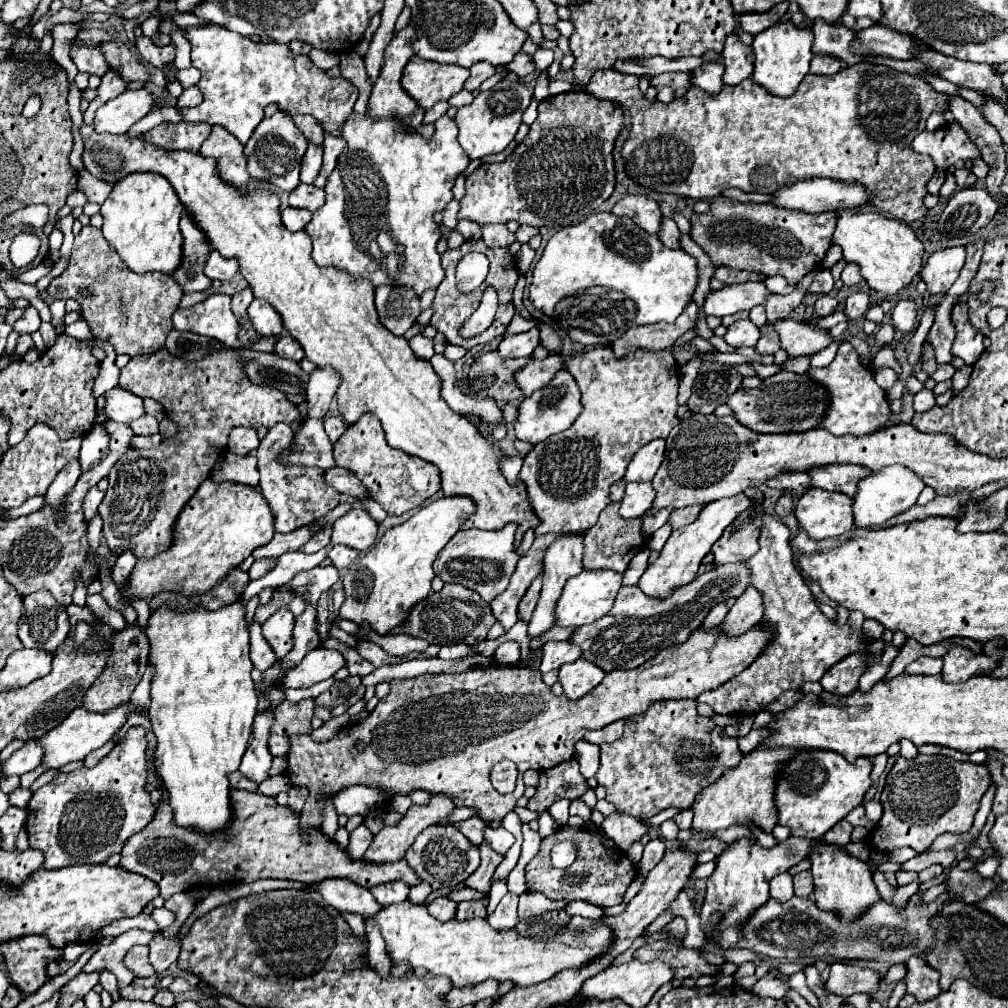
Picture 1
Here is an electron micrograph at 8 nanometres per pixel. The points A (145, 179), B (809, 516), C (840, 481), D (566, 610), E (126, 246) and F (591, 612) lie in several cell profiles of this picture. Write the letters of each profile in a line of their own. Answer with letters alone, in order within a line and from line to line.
A E
B
C
D F

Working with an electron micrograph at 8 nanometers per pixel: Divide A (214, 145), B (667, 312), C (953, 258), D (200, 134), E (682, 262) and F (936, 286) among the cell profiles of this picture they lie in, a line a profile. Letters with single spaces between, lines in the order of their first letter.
A
B E
C F
D

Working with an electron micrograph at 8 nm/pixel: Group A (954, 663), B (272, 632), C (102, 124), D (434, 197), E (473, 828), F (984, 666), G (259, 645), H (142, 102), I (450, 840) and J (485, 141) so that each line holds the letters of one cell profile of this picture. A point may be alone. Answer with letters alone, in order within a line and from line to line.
A F
B
C H
D
E
G
I
J

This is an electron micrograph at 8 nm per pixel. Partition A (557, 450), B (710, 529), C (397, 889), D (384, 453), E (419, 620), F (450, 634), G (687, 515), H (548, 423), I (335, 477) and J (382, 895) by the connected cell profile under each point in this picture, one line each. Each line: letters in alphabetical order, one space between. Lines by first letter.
A
B
C J
D
E F
G
H
I

